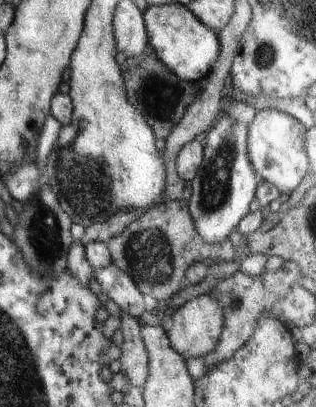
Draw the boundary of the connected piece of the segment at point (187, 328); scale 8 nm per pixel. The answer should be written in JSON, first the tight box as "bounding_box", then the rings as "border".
{"bounding_box":[167,294,224,359],"border":[[[202,294],[189,300],[175,312],[167,325],[167,335],[172,349],[185,359],[205,358],[216,351],[220,335],[224,331],[223,309],[211,294]]]}

